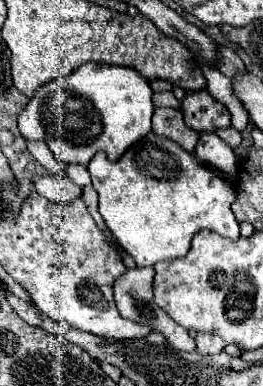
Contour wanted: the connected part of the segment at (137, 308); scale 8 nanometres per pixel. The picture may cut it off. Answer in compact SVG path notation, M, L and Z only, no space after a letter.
M134 268L134 270L126 270L122 276L118 276L114 280L114 300L118 306L118 312L122 318L134 320L138 324L150 326L152 330L160 332L166 342L176 348L176 350L184 350L184 352L194 352L196 344L194 338L188 336L188 330L184 330L182 326L178 326L170 316L166 316L166 312L162 312L162 308L158 308L158 304L154 302L152 296L152 278L154 278L154 268Z

